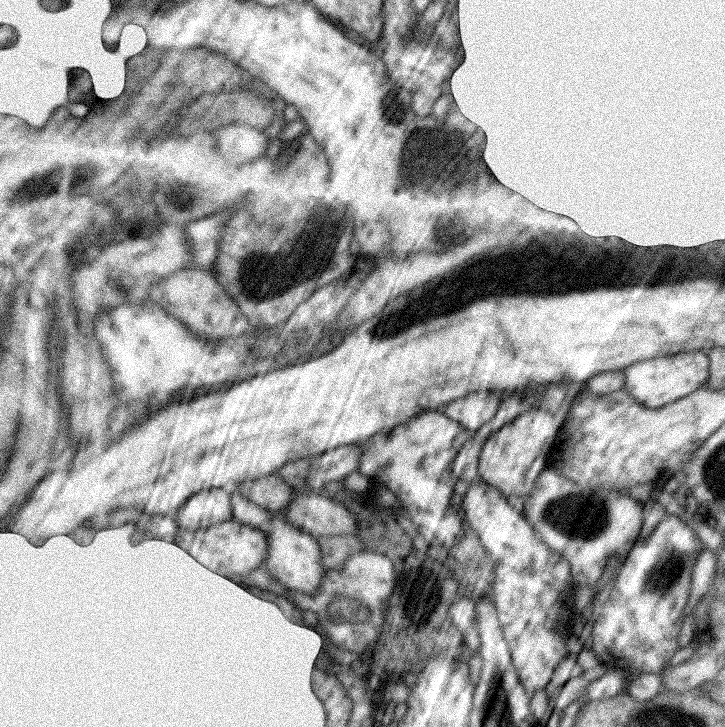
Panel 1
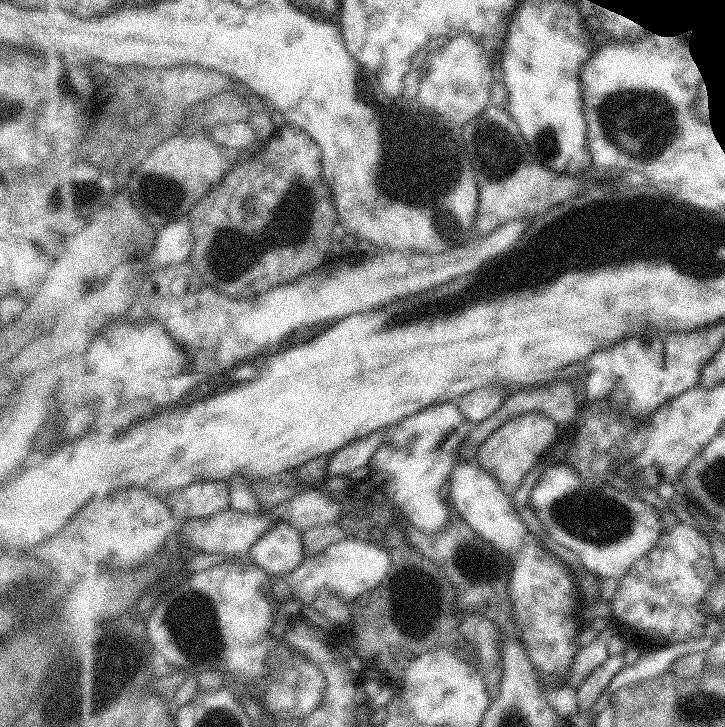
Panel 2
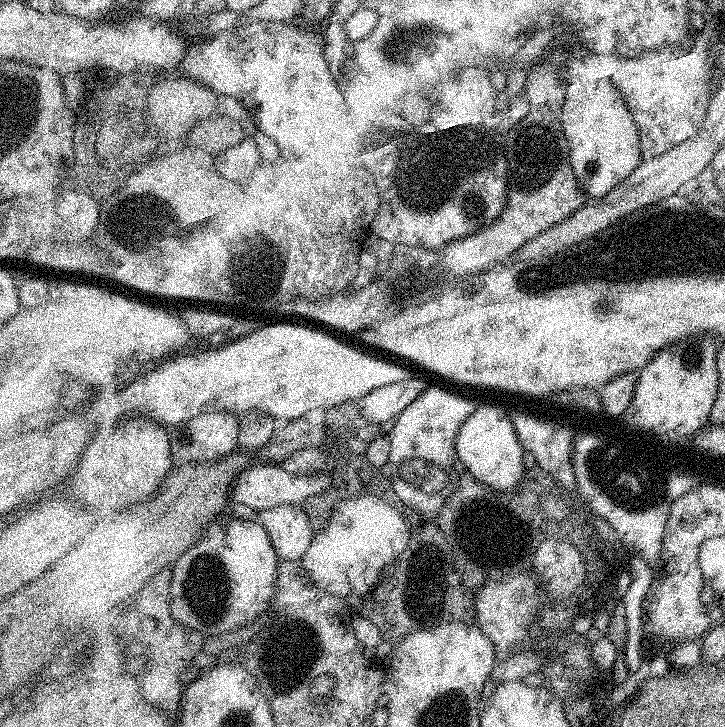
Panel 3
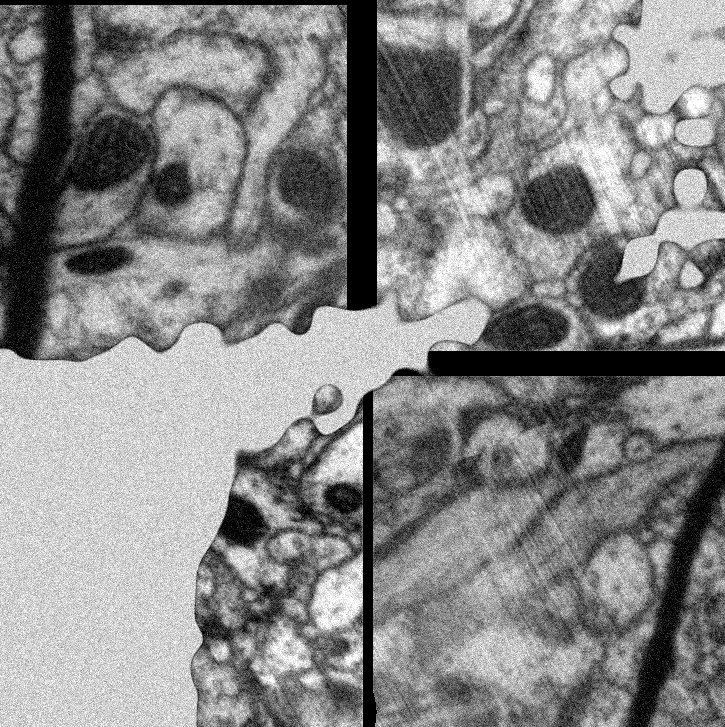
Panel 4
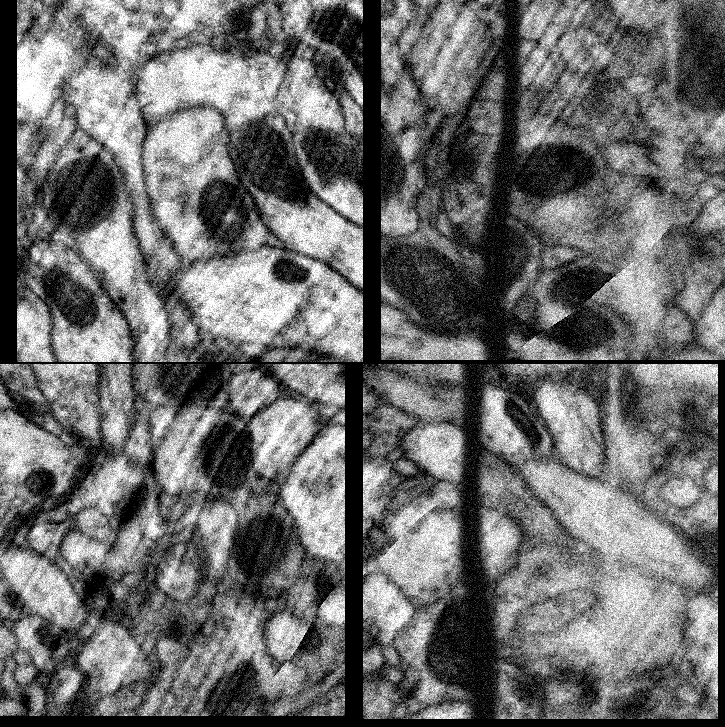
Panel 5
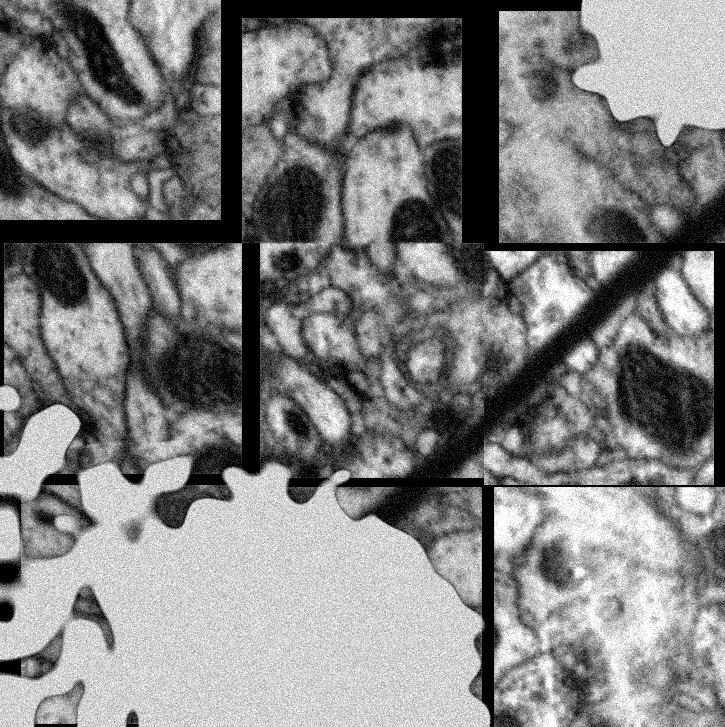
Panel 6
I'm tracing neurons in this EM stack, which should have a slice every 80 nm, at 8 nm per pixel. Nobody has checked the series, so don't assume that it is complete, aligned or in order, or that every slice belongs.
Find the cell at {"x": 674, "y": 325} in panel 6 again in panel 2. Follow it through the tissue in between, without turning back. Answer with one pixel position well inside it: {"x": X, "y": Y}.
{"x": 280, "y": 551}

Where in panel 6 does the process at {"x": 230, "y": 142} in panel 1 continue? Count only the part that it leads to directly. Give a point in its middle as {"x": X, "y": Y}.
{"x": 205, "y": 100}

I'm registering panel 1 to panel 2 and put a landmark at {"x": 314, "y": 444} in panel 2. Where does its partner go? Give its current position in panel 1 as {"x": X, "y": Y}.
{"x": 300, "y": 443}

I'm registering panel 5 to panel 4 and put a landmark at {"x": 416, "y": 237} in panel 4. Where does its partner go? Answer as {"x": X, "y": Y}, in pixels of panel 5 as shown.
{"x": 687, "y": 220}

